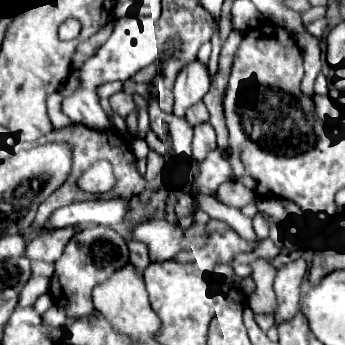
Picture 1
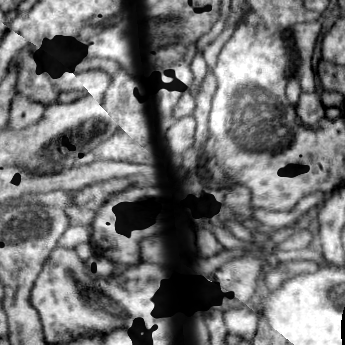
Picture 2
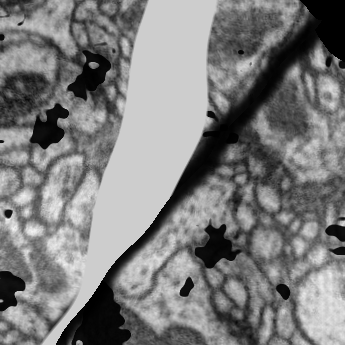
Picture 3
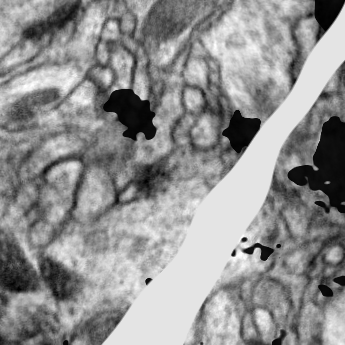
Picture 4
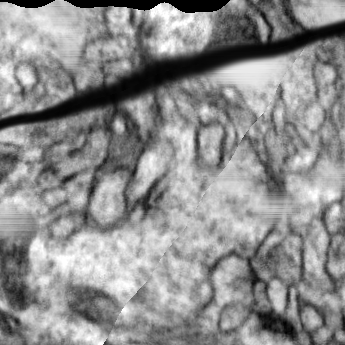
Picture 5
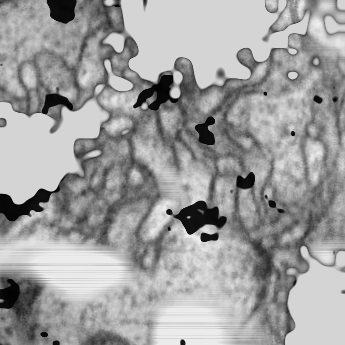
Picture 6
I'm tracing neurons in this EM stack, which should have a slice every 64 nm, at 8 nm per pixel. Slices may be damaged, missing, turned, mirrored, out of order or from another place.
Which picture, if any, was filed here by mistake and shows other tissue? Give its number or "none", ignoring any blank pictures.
none

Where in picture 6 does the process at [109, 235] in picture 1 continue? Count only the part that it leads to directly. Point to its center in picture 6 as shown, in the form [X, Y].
[98, 213]

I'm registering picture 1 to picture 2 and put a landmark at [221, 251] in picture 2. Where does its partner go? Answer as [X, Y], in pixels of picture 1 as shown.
[280, 252]

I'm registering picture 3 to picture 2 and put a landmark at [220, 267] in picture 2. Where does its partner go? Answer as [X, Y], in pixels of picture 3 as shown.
[250, 245]

